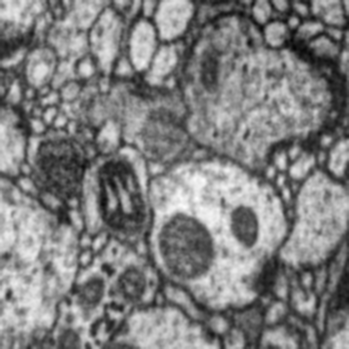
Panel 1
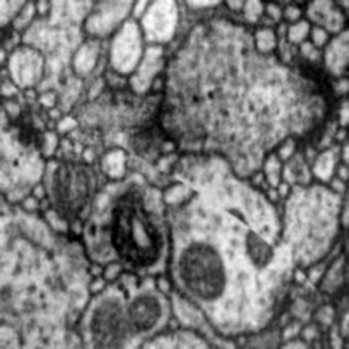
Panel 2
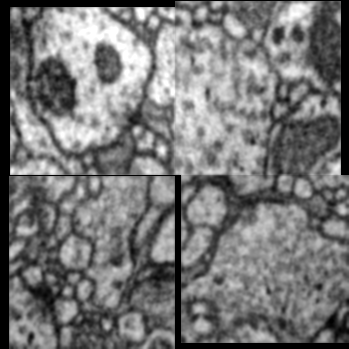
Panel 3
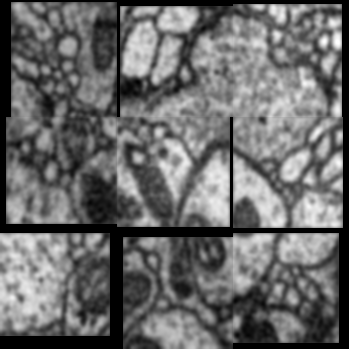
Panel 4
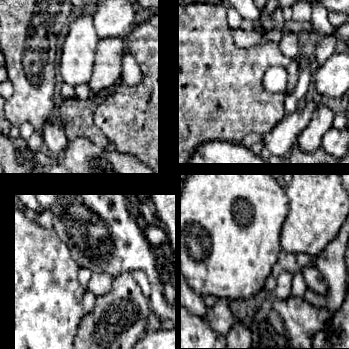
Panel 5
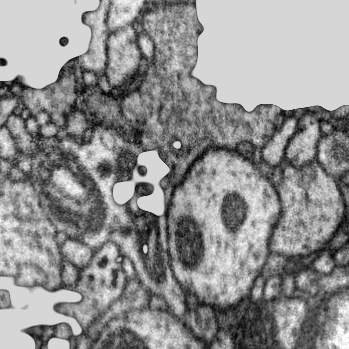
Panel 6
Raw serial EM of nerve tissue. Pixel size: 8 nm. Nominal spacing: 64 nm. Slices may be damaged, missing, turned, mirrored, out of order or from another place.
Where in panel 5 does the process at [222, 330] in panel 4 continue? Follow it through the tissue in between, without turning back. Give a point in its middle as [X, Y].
[220, 318]

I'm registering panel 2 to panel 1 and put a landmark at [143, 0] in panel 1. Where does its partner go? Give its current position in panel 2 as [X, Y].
[134, 0]

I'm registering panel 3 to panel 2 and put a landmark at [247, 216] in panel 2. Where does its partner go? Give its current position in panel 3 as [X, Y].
[118, 50]

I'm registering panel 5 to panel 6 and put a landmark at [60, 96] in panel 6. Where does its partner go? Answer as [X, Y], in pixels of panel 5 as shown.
[39, 110]

